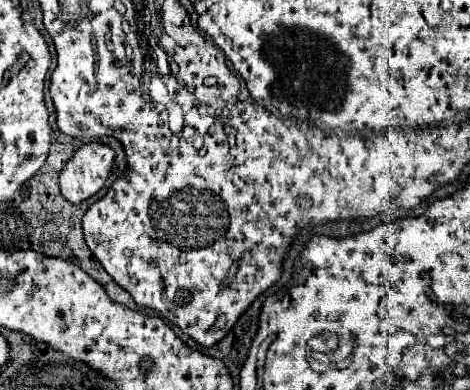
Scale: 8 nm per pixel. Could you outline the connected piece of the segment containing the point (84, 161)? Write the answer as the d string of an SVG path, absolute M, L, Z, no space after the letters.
M86 143L74 151L60 171L60 193L70 203L82 203L98 193L114 165L114 151L100 143Z

